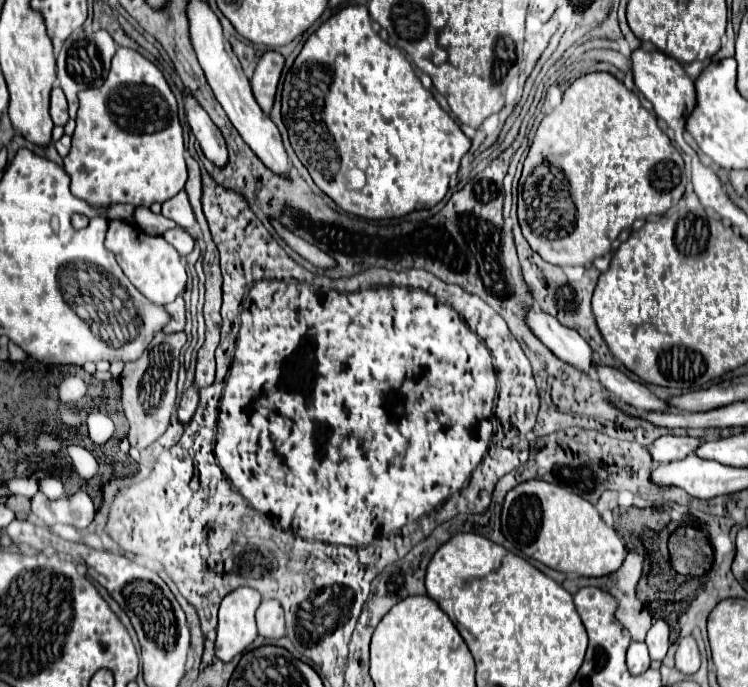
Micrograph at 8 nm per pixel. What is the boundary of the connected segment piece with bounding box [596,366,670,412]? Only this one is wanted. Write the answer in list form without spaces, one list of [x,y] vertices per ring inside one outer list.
[[[598,366],[596,368],[598,380],[602,382],[602,386],[622,404],[634,406],[640,412],[650,412],[650,410],[658,410],[658,412],[666,412],[670,406],[664,398],[658,398],[656,394],[652,394],[644,384],[630,380],[626,374],[608,368],[608,366]]]

